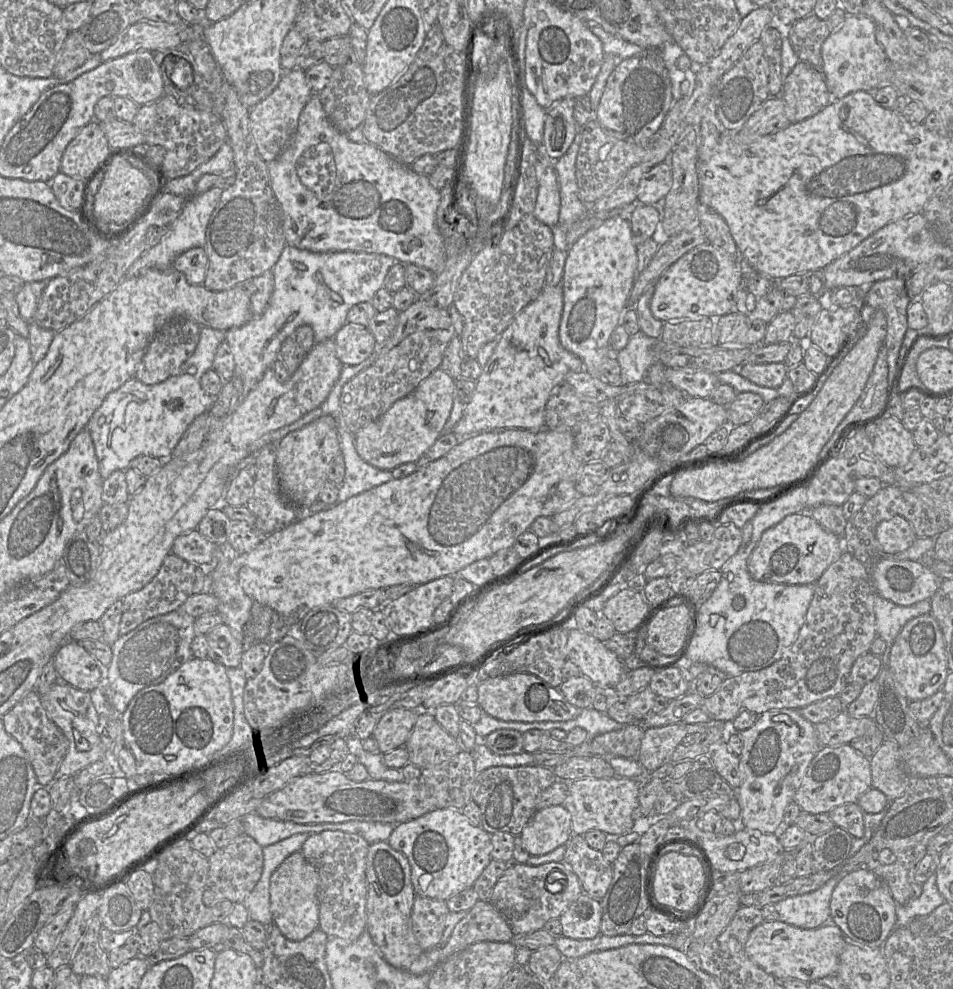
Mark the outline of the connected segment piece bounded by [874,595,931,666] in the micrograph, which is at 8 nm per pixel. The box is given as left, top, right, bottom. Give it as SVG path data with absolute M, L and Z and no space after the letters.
M876 595L874 613L876 634L886 644L881 660L883 666L888 666L892 645L902 627L917 616L931 613L931 605L929 600L921 600L910 606L901 606Z

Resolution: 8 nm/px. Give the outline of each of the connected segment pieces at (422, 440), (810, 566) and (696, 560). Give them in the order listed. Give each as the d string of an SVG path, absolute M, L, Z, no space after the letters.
M436 369L424 379L409 395L397 400L379 419L373 421L355 433L355 446L359 456L370 465L392 471L394 468L417 461L436 442L447 422L454 399L455 380L442 369Z
M808 509L806 512L787 515L764 531L748 558L747 569L753 579L761 582L815 583L843 551L844 538L822 527L811 517Z
M733 523L718 524L710 542L685 543L682 557L677 557L677 567L685 568L692 576L707 570L720 570L733 556L742 542L742 531Z

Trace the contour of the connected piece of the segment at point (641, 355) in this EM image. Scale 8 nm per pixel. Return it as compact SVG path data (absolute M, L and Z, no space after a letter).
M641 330L630 336L628 344L617 353L616 358L621 368L622 385L645 379L648 369L655 362L654 346L657 341Z

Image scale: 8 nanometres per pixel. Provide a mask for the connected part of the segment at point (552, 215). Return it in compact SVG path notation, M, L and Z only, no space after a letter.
M539 154L536 164L538 194L533 215L543 224L555 228L560 212L560 191L554 161Z

